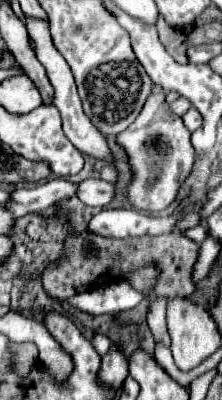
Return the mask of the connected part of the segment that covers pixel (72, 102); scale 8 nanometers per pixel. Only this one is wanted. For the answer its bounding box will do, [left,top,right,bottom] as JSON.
[26,16,112,160]

